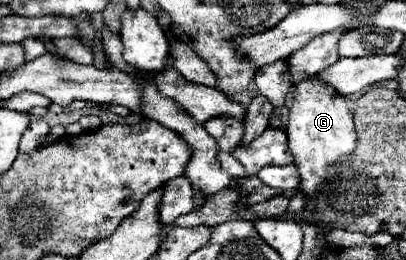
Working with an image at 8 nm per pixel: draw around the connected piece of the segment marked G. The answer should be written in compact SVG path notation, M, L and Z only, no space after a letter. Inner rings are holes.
M303 77L299 83L295 83L295 99L289 109L289 121L285 131L289 137L289 149L301 175L305 199L311 199L325 181L327 169L331 165L337 165L355 149L357 137L353 127L353 115L347 107L345 95L335 93L335 89L323 85L321 81L317 81L317 77Z

